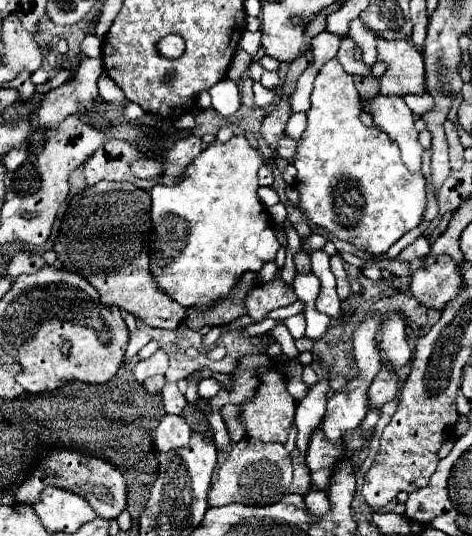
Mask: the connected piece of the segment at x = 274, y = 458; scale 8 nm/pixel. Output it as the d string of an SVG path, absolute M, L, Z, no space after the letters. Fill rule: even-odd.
M243 437L231 445L229 457L217 471L217 481L209 489L209 505L221 507L229 503L243 505L273 505L281 501L291 485L291 459L285 445L263 443L251 437Z

